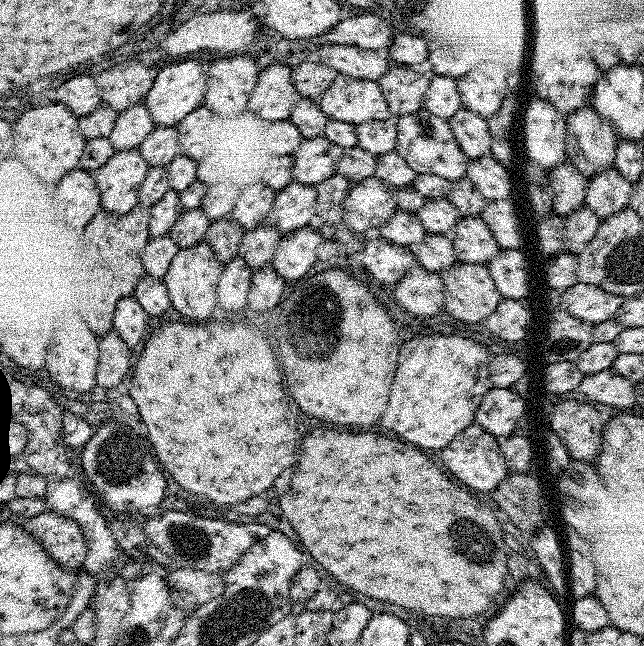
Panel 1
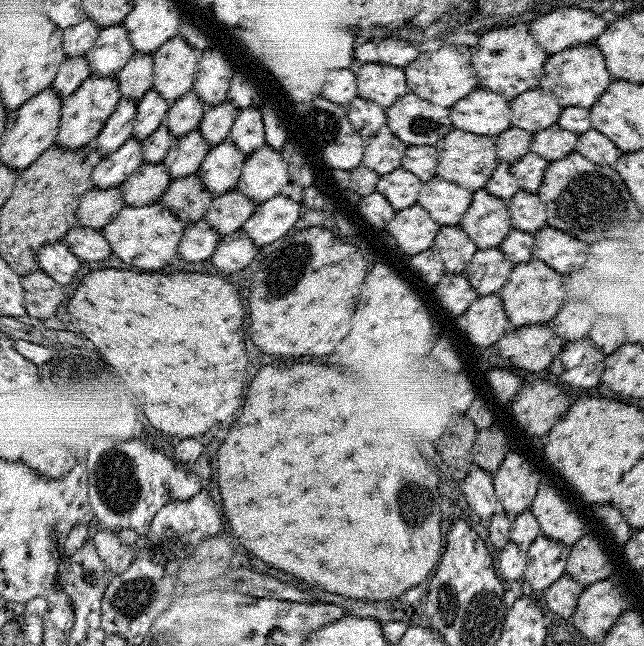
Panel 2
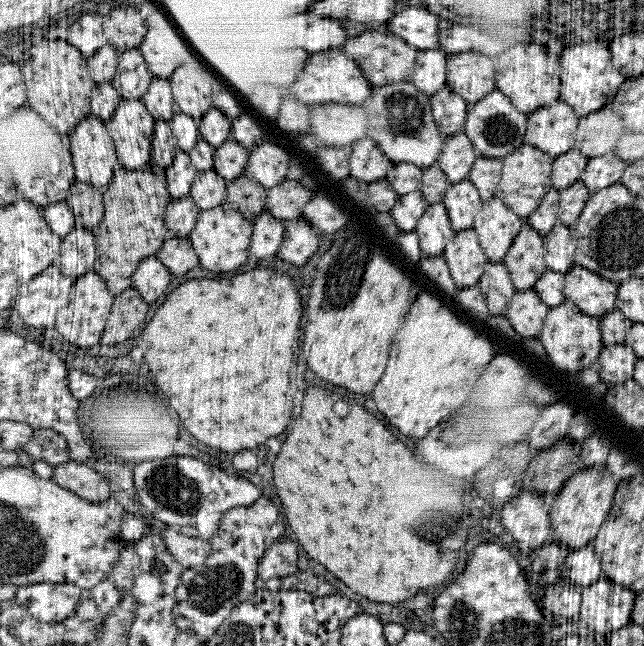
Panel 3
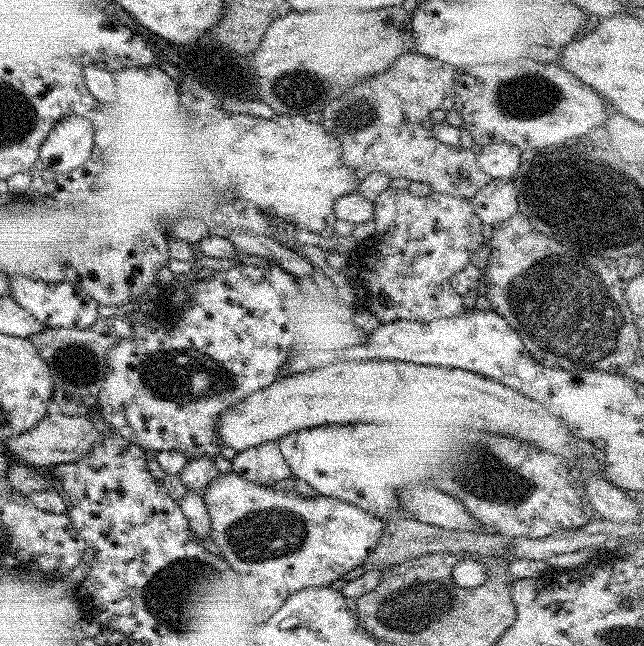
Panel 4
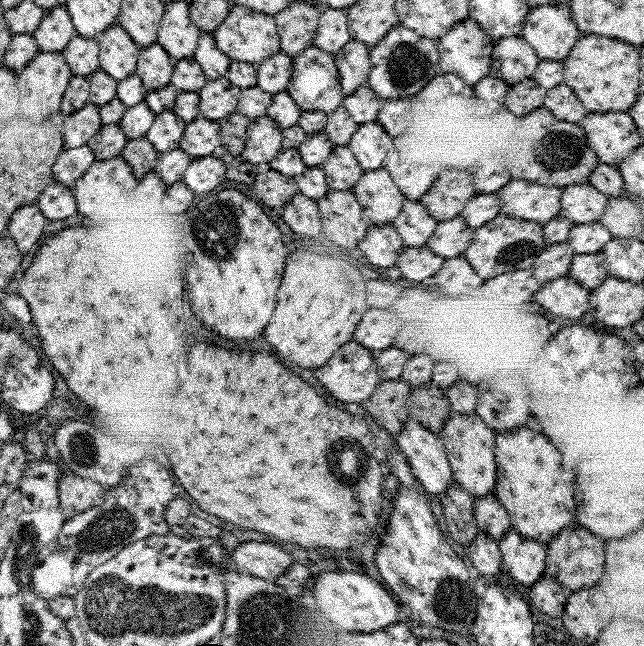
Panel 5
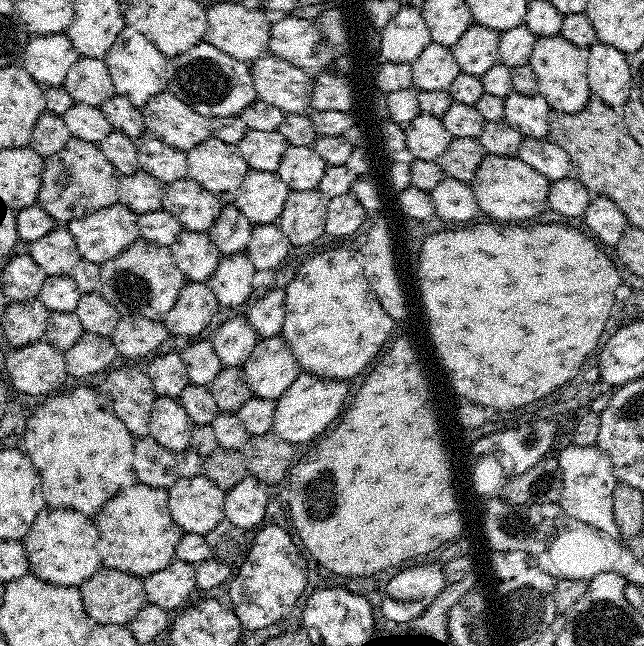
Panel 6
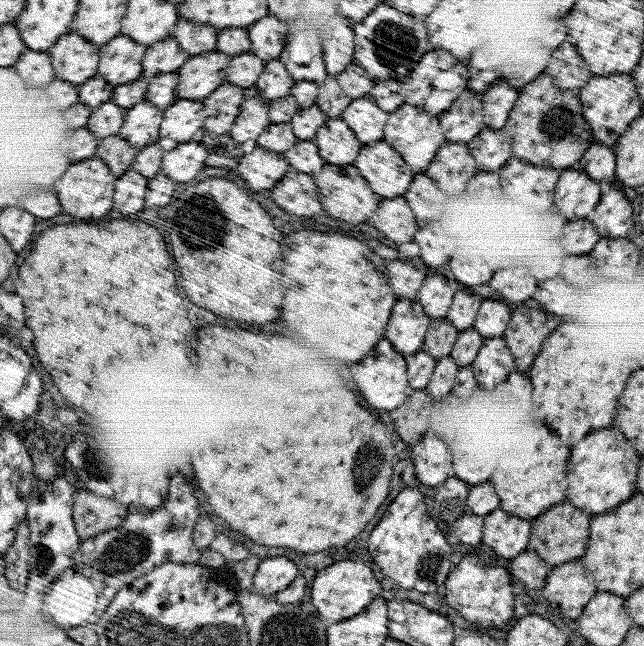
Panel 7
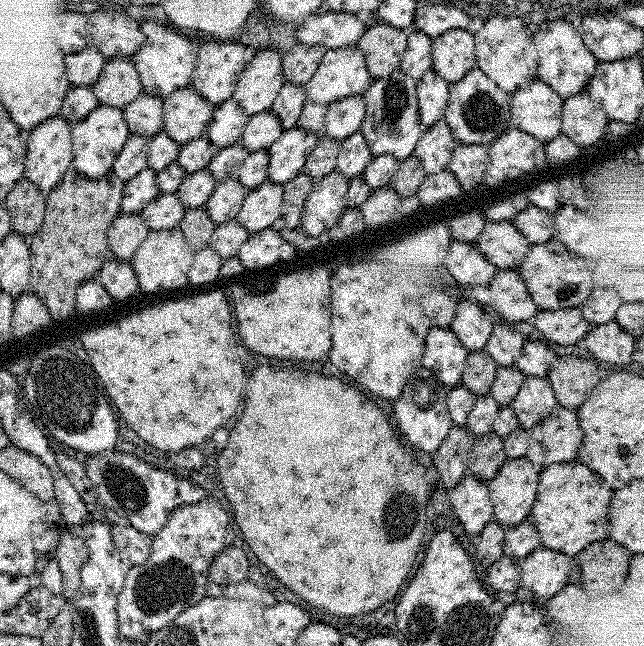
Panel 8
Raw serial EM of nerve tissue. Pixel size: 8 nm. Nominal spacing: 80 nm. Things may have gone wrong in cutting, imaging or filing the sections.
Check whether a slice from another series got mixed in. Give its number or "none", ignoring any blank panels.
4

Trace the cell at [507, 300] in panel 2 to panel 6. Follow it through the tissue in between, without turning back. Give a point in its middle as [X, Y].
[145, 275]

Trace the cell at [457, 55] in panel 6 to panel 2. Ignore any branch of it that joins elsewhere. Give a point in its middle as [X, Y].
[175, 67]

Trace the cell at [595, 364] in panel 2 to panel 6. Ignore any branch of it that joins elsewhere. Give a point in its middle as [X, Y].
[92, 353]

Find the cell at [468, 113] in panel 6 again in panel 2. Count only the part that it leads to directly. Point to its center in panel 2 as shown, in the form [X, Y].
[184, 158]

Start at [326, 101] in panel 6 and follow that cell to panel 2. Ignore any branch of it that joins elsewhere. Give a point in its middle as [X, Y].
[321, 132]

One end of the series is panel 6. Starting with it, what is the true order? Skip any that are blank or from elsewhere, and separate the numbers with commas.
6, 7, 5, 1, 8, 3, 2

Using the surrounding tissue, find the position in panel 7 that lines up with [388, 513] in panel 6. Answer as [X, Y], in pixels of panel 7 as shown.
[306, 503]

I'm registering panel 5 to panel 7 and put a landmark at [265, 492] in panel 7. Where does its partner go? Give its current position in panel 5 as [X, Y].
[239, 488]

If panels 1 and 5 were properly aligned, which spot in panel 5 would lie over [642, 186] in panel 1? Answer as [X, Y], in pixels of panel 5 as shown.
[556, 90]

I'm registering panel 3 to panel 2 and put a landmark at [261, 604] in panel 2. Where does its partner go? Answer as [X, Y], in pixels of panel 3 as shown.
[315, 600]

